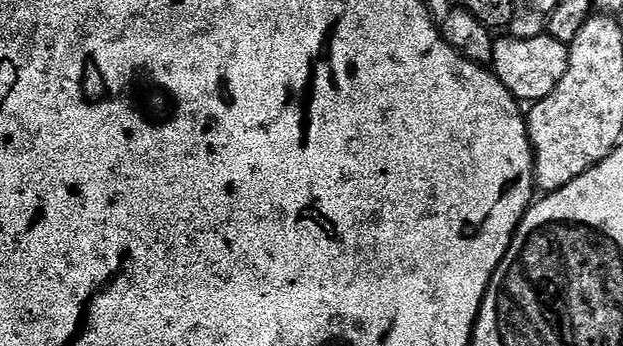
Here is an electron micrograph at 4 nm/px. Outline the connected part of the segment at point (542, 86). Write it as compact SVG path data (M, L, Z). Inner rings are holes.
M505 35L498 37L494 43L494 60L492 72L504 83L504 87L519 103L543 101L554 93L554 88L564 79L568 71L569 48L564 43L548 35L541 37L515 37Z

